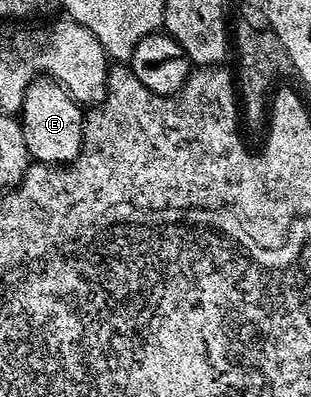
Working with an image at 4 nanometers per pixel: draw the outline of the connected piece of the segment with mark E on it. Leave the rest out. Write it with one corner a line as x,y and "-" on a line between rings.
36,77
25,89
21,108
23,136
27,154
32,160
52,165
72,163
83,144
85,111
75,102
70,91
51,77

